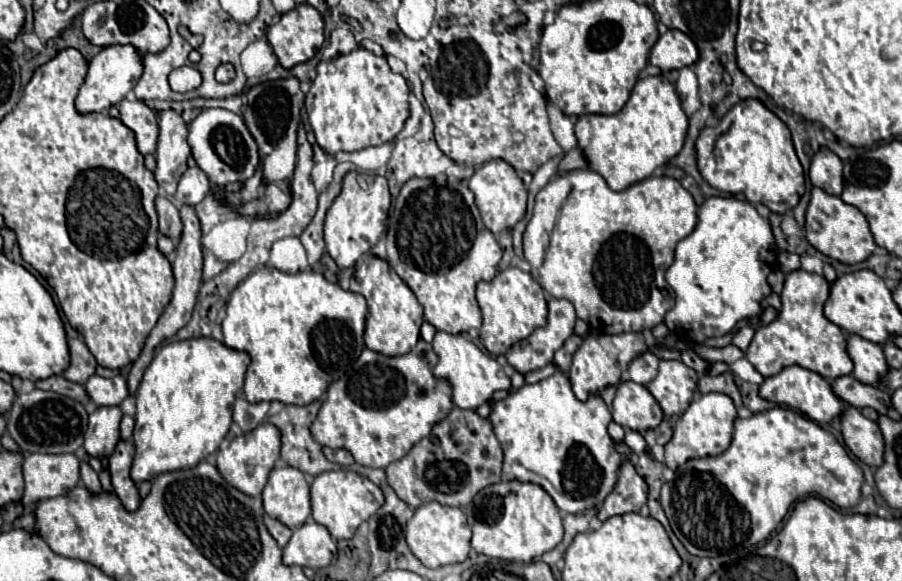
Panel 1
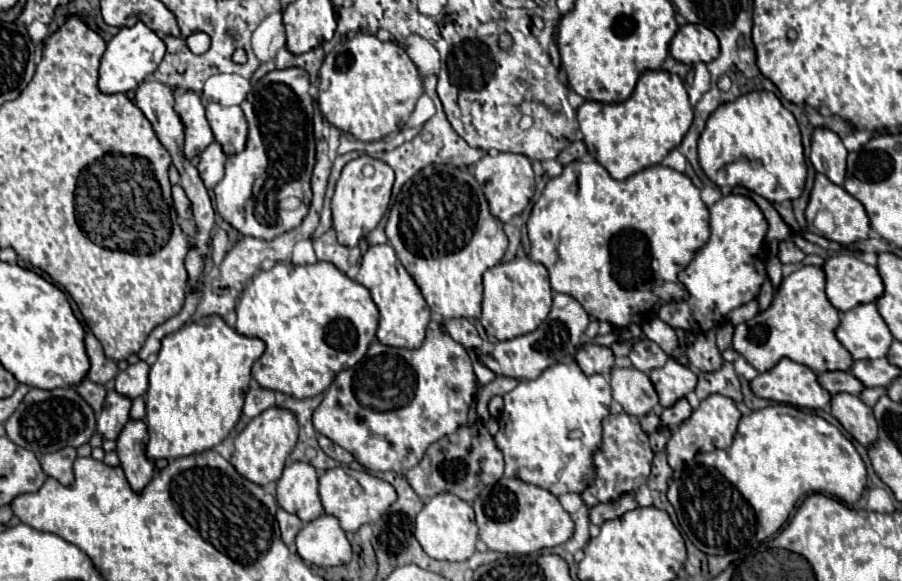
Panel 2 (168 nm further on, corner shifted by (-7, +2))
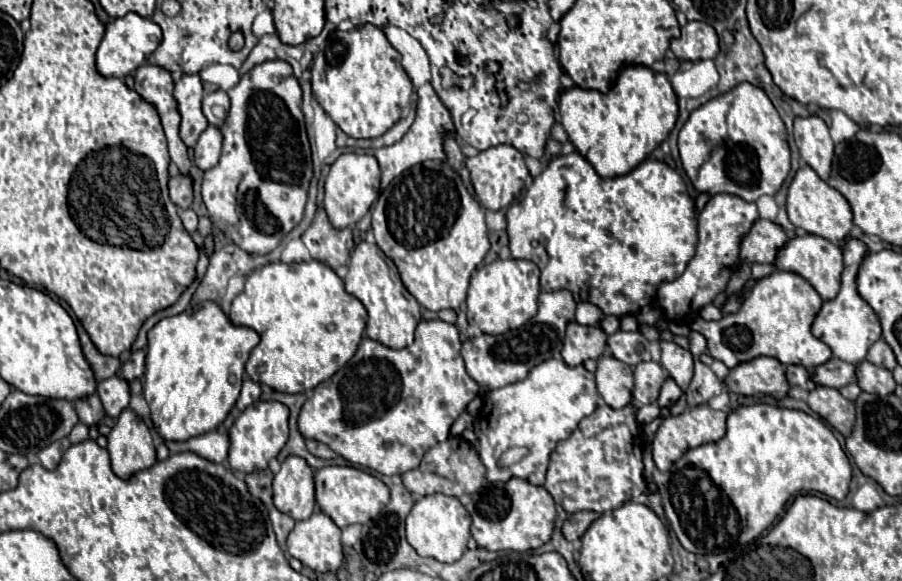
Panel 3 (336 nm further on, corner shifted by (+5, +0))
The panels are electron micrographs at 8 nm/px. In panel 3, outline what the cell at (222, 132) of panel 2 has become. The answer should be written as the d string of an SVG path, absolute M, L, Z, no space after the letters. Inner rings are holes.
M217 89L217 91L211 91L205 95L203 99L203 111L205 111L205 117L211 125L215 127L221 127L223 121L225 121L225 115L229 113L229 97L223 89Z

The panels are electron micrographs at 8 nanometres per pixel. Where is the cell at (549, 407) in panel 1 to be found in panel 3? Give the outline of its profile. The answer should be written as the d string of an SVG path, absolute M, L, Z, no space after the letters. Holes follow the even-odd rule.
M547 359L533 367L525 379L489 391L479 411L475 431L479 439L481 461L485 465L485 479L509 481L511 477L521 477L533 485L543 485L553 447L561 439L567 439L577 429L577 423L591 415L595 407L595 375L583 365L569 367L563 359ZM509 447L529 447L529 455L501 471L497 467L497 459Z

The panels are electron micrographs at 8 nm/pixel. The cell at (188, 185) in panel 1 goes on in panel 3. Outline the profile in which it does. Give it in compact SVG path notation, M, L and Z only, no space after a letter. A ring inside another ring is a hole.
M209 125L201 135L199 141L195 145L195 163L207 171L209 167L213 167L221 155L221 143L223 143L223 135L221 129L215 125Z

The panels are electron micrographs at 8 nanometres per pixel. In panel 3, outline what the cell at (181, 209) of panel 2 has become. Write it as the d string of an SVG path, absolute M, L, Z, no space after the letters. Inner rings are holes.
M177 175L169 179L169 195L173 203L177 203L181 209L189 209L193 203L193 179L191 175Z

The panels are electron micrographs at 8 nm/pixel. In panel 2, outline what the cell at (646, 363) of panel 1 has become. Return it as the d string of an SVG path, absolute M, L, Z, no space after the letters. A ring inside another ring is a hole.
M643 339L643 341L637 341L631 351L629 351L629 359L633 363L635 369L643 371L643 373L649 373L653 369L659 369L665 365L665 361L669 359L669 355L653 341L649 339Z

